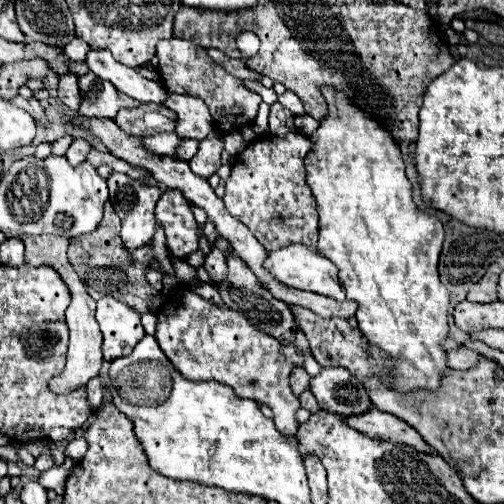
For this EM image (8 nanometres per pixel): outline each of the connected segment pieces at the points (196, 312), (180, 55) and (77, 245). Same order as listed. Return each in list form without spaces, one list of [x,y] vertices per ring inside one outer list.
[[[178,287],[166,301],[164,309],[158,311],[156,341],[184,379],[210,379],[230,385],[234,393],[238,393],[238,397],[266,403],[274,413],[274,423],[278,425],[278,429],[282,429],[284,435],[296,433],[298,423],[294,419],[294,413],[300,403],[288,385],[288,375],[292,367],[302,365],[304,359],[296,353],[294,343],[286,345],[284,351],[284,345],[280,341],[258,331],[246,317],[228,307],[220,309],[186,287]]]
[[[172,37],[172,39],[158,41],[156,57],[158,57],[158,73],[162,77],[164,87],[174,93],[188,93],[188,95],[200,97],[208,105],[208,109],[216,121],[216,129],[220,133],[236,131],[244,123],[248,123],[256,117],[262,97],[258,93],[250,91],[240,79],[232,77],[222,65],[214,63],[210,59],[210,55],[206,53],[206,49],[194,45],[192,41]]]
[[[110,205],[104,207],[104,219],[96,227],[96,231],[70,239],[70,247],[68,247],[68,259],[74,267],[74,271],[78,273],[80,281],[86,285],[88,295],[92,299],[98,301],[98,299],[110,295],[110,297],[126,303],[128,307],[132,307],[138,313],[148,313],[148,295],[156,293],[156,289],[152,285],[148,285],[148,281],[144,277],[150,257],[152,257],[150,245],[144,245],[132,253],[124,249],[124,245],[120,241],[120,219]]]

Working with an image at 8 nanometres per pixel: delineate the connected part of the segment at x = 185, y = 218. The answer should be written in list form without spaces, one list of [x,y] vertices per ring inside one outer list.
[[[178,189],[162,191],[156,203],[156,221],[164,225],[166,245],[174,257],[188,257],[198,249],[196,221],[188,201]]]

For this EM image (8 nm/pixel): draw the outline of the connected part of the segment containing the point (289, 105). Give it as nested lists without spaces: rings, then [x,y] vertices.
[[[286,91],[284,95],[280,95],[280,97],[278,97],[278,101],[280,101],[280,103],[282,103],[286,109],[290,109],[294,115],[306,115],[302,101],[300,101],[300,99],[298,99],[294,93]]]

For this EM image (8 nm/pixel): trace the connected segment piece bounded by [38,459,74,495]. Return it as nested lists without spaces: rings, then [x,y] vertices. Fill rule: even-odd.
[[[66,459],[62,465],[54,465],[52,469],[40,473],[38,483],[44,489],[54,489],[58,495],[64,495],[64,483],[66,483],[66,477],[70,475],[70,469],[72,467],[74,467],[74,461],[72,459]]]

